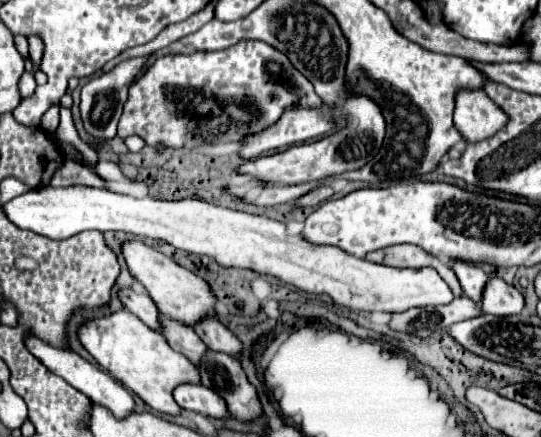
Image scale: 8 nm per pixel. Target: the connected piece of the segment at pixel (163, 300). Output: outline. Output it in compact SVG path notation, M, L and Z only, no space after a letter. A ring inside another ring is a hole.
M128 242L122 246L122 252L132 276L144 284L150 298L156 302L164 316L172 316L172 320L180 320L182 324L192 326L196 320L204 320L204 316L210 316L210 312L216 310L218 298L212 292L210 284L194 272L178 266L172 258L160 254L158 250L142 242Z

